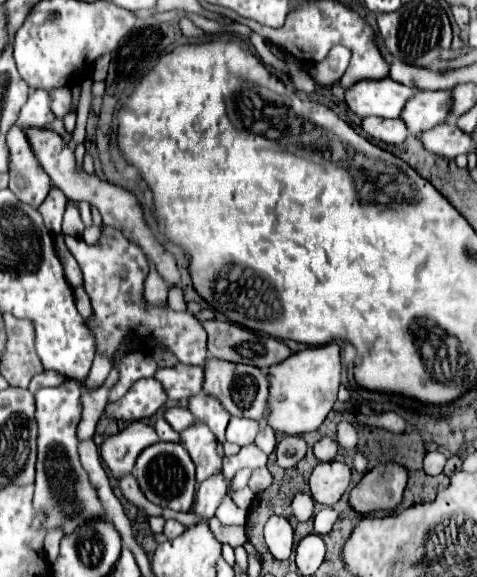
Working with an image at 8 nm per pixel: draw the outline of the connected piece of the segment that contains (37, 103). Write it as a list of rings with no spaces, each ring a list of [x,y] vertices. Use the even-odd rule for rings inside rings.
[[[34,90],[30,96],[28,96],[28,102],[22,106],[20,110],[20,116],[18,116],[18,126],[24,128],[24,126],[46,126],[54,120],[54,114],[50,110],[50,98],[48,98],[48,92],[46,90]]]

